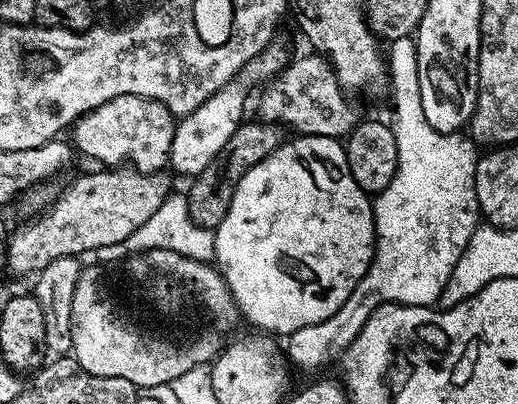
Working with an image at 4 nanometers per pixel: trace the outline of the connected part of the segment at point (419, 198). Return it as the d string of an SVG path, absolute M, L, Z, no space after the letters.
M411 35L399 37L398 40L389 43L386 61L390 99L392 98L390 125L394 132L394 144L398 144L398 168L394 172L394 180L390 180L384 191L375 195L372 204L372 215L376 225L376 251L366 276L358 280L354 292L350 292L350 300L346 300L346 304L342 304L342 308L338 308L334 316L322 320L322 324L298 328L298 332L287 335L287 361L293 367L296 365L302 370L320 370L331 362L333 365L344 349L356 339L358 332L362 332L366 320L370 320L374 311L388 302L403 306L435 307L439 303L454 264L461 259L462 252L470 244L470 238L478 225L480 206L476 202L477 147L471 137L463 133L443 134L430 128L430 120L426 120L426 112L422 112L422 92L418 89L417 48L416 41Z

